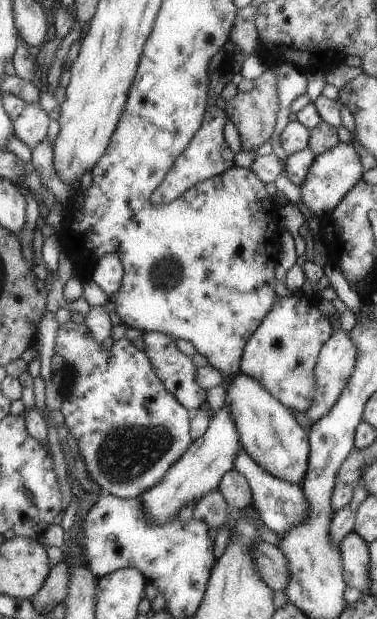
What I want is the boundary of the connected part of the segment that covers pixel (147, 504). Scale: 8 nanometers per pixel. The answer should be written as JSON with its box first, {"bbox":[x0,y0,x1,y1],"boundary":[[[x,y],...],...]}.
{"bbox":[138,405,241,525],"boundary":[[[223,405],[211,414],[206,432],[199,439],[193,439],[188,451],[169,469],[162,481],[138,496],[138,502],[142,509],[146,509],[148,519],[154,525],[164,525],[172,521],[172,517],[177,517],[182,507],[185,508],[190,503],[196,504],[200,497],[217,489],[222,477],[233,469],[234,457],[238,455],[240,448],[241,438],[234,425],[234,417]]]}

